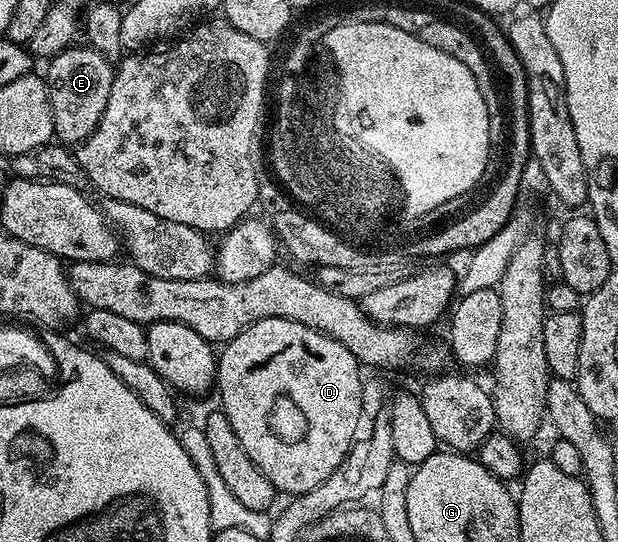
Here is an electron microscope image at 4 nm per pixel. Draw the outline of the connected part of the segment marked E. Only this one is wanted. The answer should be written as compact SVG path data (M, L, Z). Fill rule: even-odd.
M76 44L70 46L68 50L63 50L60 54L54 54L46 63L47 74L45 81L49 100L53 108L53 128L55 129L55 138L63 144L81 144L97 128L101 116L105 112L105 104L109 104L109 92L115 79L112 63L101 51L96 50L90 44Z

